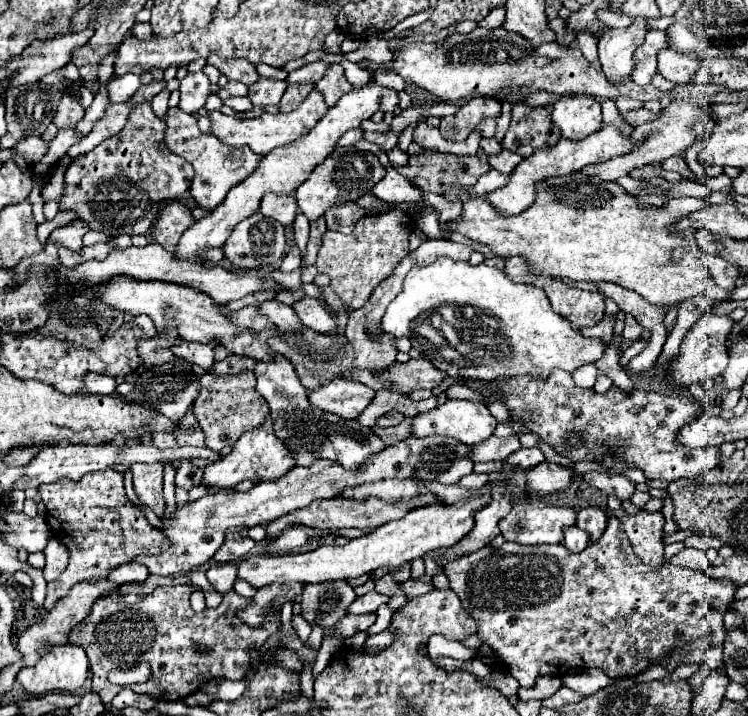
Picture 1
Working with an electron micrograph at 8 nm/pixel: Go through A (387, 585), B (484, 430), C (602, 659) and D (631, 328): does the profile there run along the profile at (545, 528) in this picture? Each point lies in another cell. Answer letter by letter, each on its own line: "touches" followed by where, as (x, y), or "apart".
A: apart
B: apart
C: touches (533, 544)
D: apart

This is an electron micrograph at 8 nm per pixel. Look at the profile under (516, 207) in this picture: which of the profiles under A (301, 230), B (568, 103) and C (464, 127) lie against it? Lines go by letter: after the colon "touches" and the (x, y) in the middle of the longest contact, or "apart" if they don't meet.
A: apart
B: touches (581, 138)
C: apart

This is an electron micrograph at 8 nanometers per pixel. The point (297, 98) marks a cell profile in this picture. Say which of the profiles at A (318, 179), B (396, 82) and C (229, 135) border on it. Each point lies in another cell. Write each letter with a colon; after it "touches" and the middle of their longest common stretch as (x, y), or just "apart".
A: apart
B: apart
C: touches (299, 104)

